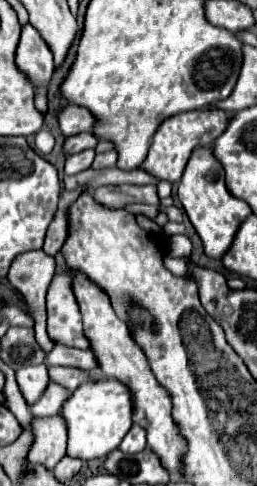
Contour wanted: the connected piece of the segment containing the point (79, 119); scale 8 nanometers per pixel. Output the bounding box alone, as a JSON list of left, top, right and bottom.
[58,104,94,136]

